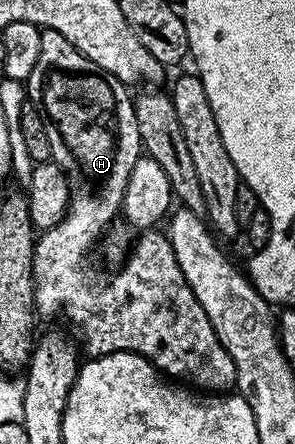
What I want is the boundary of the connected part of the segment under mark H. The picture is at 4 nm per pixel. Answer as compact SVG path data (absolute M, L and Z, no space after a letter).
M41 30L41 54L37 57L33 73L29 73L25 80L25 95L43 114L51 157L65 173L71 200L61 222L42 232L35 240L31 262L31 275L35 278L35 309L42 318L43 315L47 319L64 315L83 338L82 350L87 350L88 356L128 351L145 357L172 380L182 381L207 393L223 393L235 387L233 357L225 353L217 333L213 333L213 325L209 325L209 317L205 315L205 309L201 309L201 301L193 297L193 289L189 289L189 281L185 281L185 273L181 273L181 265L177 265L173 245L162 230L144 230L140 234L143 236L134 240L125 262L120 266L124 267L116 275L102 275L87 260L87 254L94 247L96 250L105 232L116 222L115 215L117 219L129 185L129 173L133 173L133 165L141 154L135 101L132 92L127 91L130 91L128 84L89 61L89 57L65 41L61 33Z

